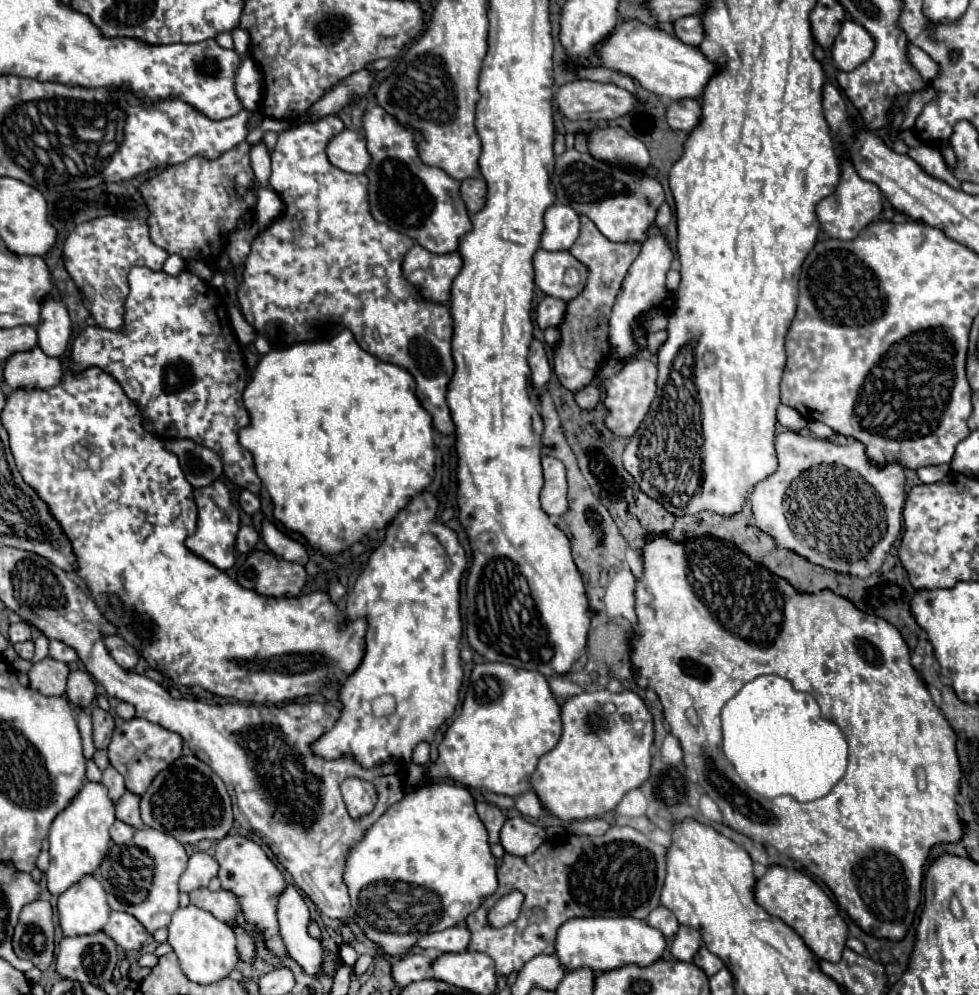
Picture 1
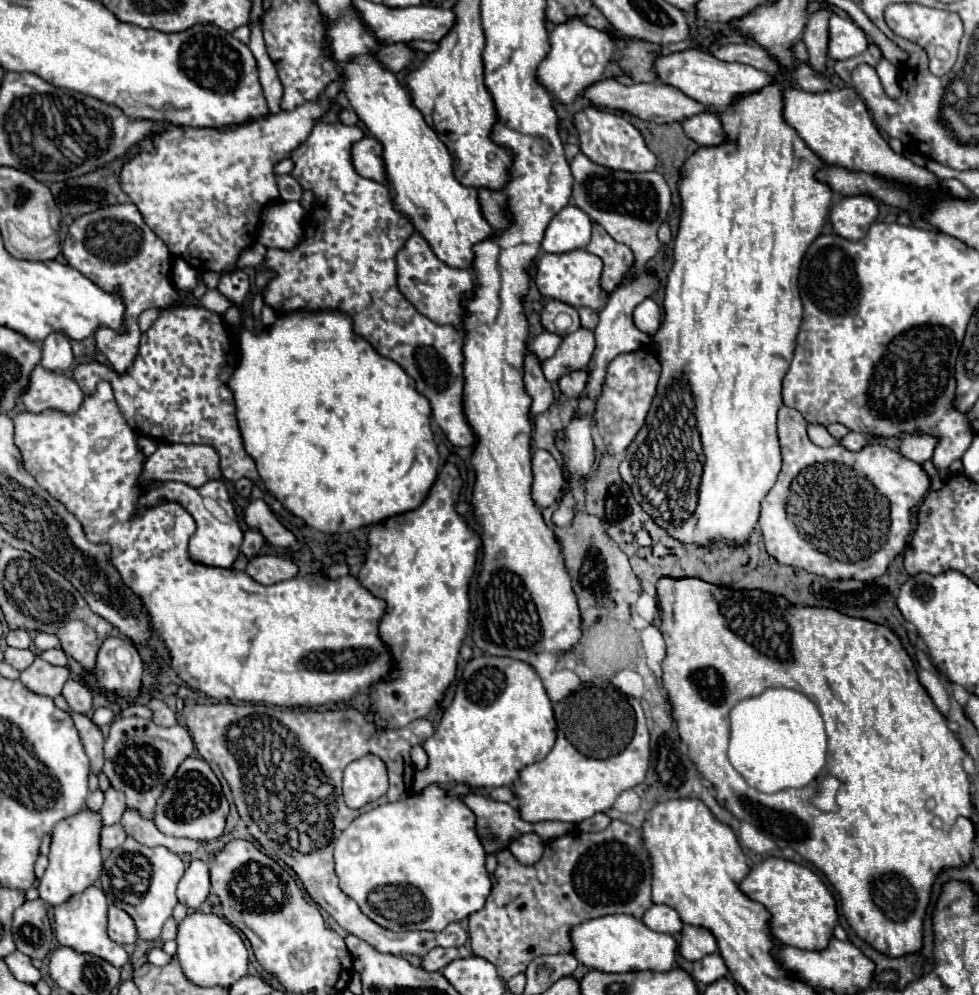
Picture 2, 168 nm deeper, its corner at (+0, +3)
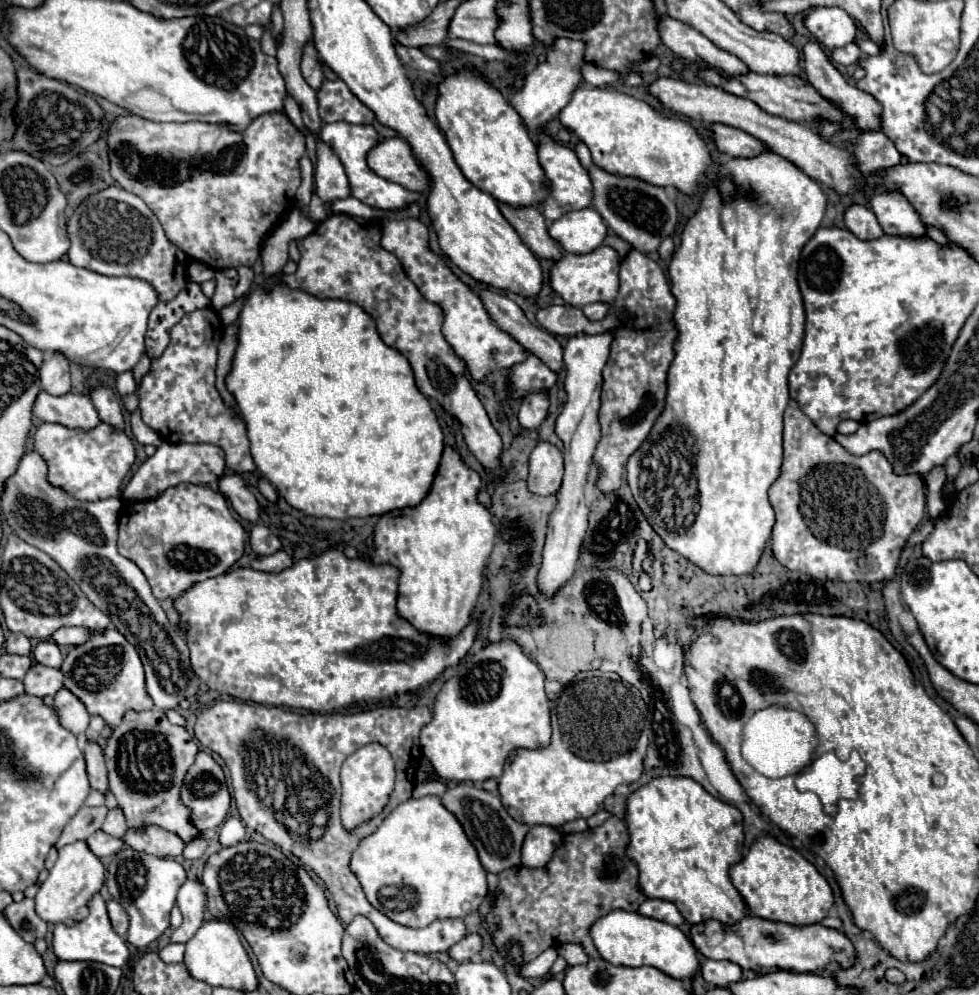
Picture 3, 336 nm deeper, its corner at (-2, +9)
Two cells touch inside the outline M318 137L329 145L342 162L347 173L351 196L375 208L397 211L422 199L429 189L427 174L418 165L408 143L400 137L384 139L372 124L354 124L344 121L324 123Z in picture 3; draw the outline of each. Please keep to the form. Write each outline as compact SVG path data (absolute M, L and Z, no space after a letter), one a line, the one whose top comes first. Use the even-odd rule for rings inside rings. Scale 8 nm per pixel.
M344 121L324 123L318 137L325 145L329 145L333 153L342 162L344 172L347 173L348 184L351 186L351 196L355 200L359 200L361 203L370 206L370 208L375 208L375 210L397 211L422 199L421 192L409 191L409 189L405 189L398 183L392 183L392 181L376 175L368 167L366 161L368 151L378 144L379 140L383 139L372 124L354 124Z
M400 137L379 140L368 151L366 161L376 175L409 191L425 193L429 189L426 172L416 162L408 143Z

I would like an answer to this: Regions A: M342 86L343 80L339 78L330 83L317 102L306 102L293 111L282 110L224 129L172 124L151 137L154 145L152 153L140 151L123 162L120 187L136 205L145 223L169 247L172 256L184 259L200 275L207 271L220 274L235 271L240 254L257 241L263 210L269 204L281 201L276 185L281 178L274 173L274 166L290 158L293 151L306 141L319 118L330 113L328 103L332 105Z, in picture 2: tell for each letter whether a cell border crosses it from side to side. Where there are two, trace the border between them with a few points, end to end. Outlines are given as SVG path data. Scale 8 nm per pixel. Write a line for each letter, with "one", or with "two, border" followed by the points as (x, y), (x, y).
A: one

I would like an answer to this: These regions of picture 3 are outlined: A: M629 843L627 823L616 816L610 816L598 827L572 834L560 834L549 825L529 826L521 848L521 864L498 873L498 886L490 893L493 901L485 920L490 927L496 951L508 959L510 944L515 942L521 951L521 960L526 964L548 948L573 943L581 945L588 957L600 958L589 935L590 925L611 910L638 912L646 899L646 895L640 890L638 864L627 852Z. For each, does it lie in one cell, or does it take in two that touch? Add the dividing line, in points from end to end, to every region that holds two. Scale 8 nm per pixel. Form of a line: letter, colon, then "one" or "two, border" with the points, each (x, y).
A: two, border (563, 834), (561, 842), (545, 864), (538, 867), (521, 864)

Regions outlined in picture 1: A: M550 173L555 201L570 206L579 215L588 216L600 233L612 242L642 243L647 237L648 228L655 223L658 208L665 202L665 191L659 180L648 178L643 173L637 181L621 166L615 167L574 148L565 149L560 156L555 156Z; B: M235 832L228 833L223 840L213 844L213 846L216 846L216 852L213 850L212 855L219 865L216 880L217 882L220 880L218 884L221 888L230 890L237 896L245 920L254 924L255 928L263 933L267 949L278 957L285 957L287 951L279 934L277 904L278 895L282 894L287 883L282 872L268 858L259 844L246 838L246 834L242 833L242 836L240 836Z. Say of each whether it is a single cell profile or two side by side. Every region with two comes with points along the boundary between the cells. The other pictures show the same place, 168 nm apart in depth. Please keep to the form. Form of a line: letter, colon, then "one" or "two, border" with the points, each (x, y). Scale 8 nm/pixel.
A: one
B: one

